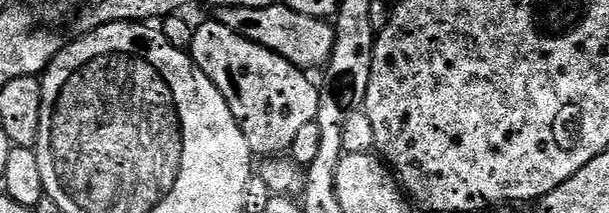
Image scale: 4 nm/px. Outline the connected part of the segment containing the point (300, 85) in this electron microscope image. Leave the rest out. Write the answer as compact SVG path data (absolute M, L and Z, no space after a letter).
M214 18L196 28L190 47L195 62L214 82L216 89L226 98L230 114L238 122L253 157L279 157L291 149L294 138L305 126L316 123L320 90L307 71L297 68L286 58L226 30Z

